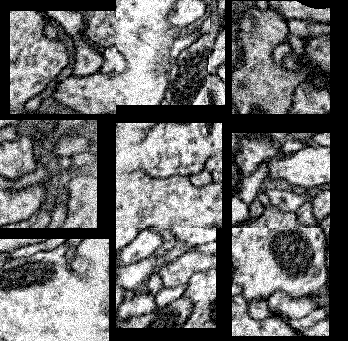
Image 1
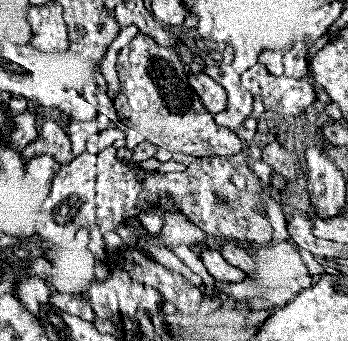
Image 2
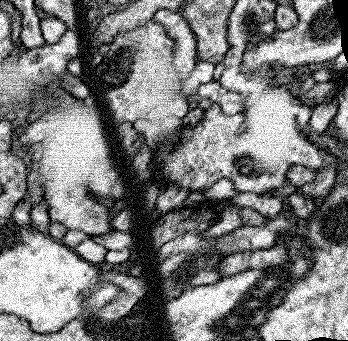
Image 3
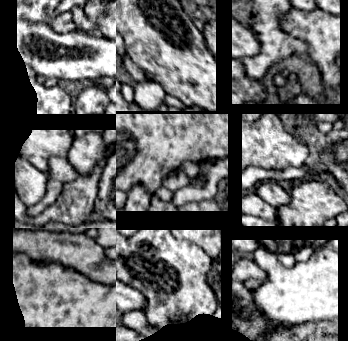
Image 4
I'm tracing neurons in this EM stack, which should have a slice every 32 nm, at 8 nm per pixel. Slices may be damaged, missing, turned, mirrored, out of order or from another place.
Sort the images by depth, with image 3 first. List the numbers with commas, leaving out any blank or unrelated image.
3, 2, 1, 4

